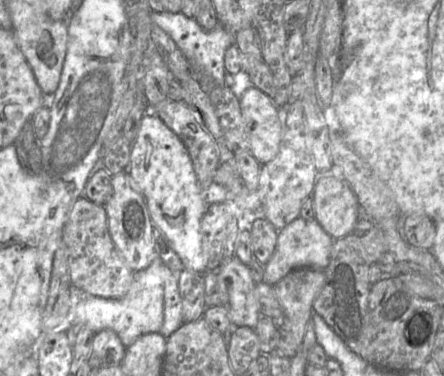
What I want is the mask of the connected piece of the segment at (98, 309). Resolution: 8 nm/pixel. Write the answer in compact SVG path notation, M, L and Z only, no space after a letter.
M160 257L144 270L134 272L132 284L121 299L106 299L83 294L79 289L71 288L71 307L67 315L67 326L87 326L95 333L110 329L114 331L127 348L138 337L150 332L159 332L163 324L164 280Z

